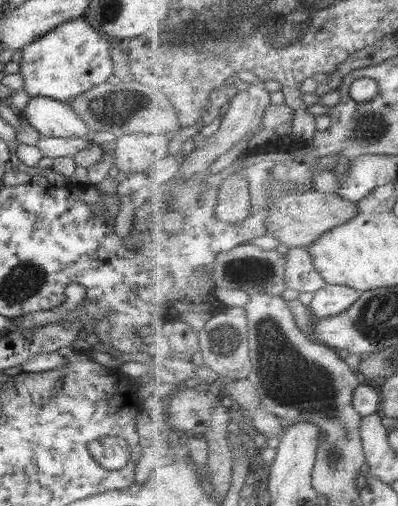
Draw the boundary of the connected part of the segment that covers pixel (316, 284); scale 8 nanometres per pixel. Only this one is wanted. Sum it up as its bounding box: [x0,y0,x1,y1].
[287,247,330,295]

